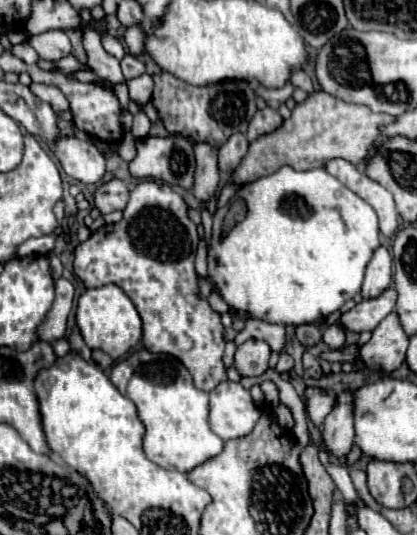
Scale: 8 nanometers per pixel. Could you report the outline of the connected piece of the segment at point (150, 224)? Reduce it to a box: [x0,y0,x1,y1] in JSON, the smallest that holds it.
[74,181,226,391]

